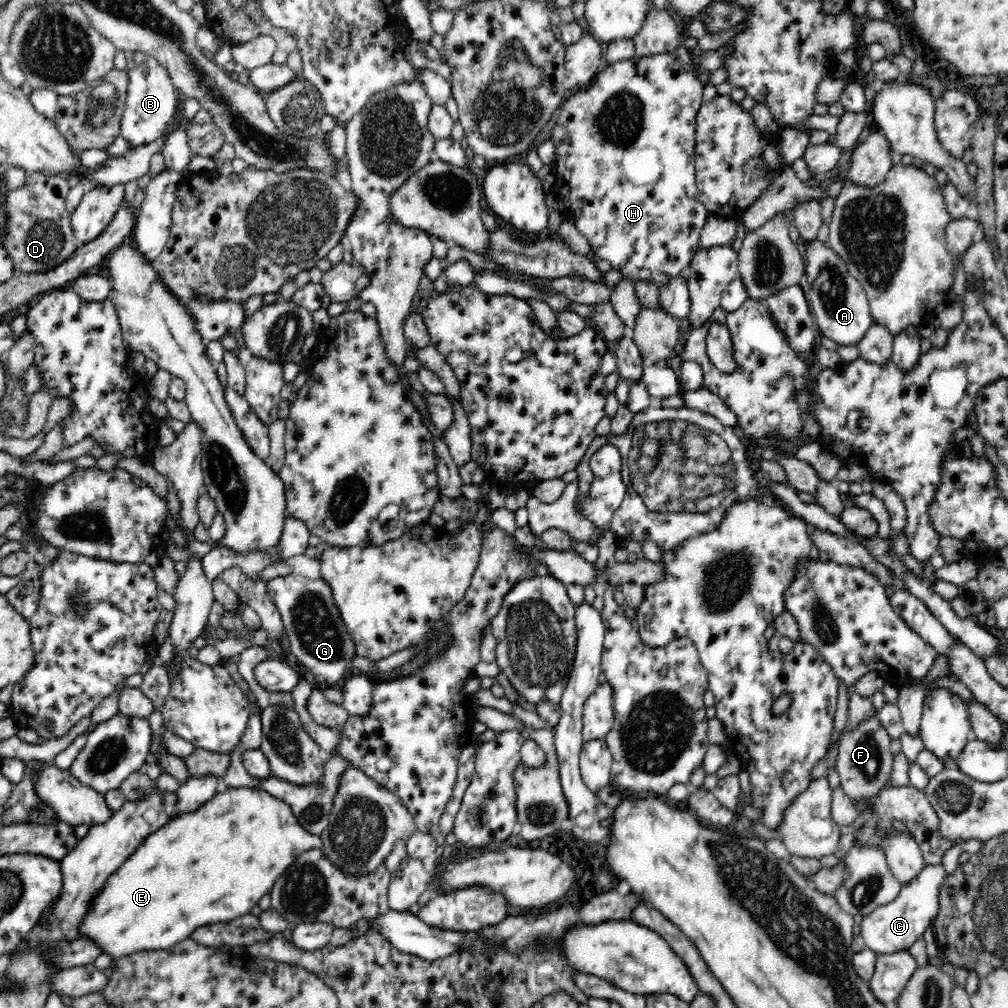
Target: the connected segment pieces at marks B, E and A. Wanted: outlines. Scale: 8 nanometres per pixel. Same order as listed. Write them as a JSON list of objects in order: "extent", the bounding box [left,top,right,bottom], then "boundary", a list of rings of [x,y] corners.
[{"extent":[120,57,177,147],"boundary":[[[147,57],[143,64],[136,64],[129,70],[126,107],[120,118],[120,138],[130,147],[138,147],[167,135],[177,104],[176,87],[170,73],[155,58]]]},{"extent":[80,786,321,958],"boundary":[[[255,786],[228,787],[225,792],[216,793],[214,798],[203,803],[198,810],[190,814],[180,814],[172,817],[168,824],[162,826],[154,834],[150,834],[135,854],[124,862],[124,865],[108,878],[106,886],[100,890],[100,894],[94,900],[92,910],[88,910],[84,924],[80,926],[80,937],[90,937],[96,940],[96,943],[102,947],[102,952],[109,952],[113,958],[123,957],[124,955],[135,953],[139,950],[158,950],[168,949],[174,946],[178,941],[188,939],[194,930],[202,926],[208,926],[216,923],[224,923],[236,918],[240,918],[250,913],[250,909],[256,906],[262,898],[271,891],[276,879],[288,869],[300,854],[308,850],[318,850],[321,848],[321,837],[317,834],[308,832],[296,818],[292,807],[287,802],[272,796],[266,790]]]},{"extent":[802,241,872,346],"boundary":[[[819,241],[802,242],[806,274],[804,294],[811,308],[813,319],[818,324],[819,335],[834,340],[841,346],[856,346],[872,326],[871,308],[865,290],[847,269],[843,258]]]}]

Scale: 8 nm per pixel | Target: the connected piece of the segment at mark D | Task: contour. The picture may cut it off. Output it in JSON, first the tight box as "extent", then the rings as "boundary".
{"extent":[4,170,80,274],"boundary":[[[50,170],[31,172],[27,174],[27,182],[22,189],[10,190],[7,194],[9,223],[4,247],[17,274],[52,270],[80,246],[70,222],[71,213],[65,206],[71,188],[68,176],[67,173],[56,174]]]}

